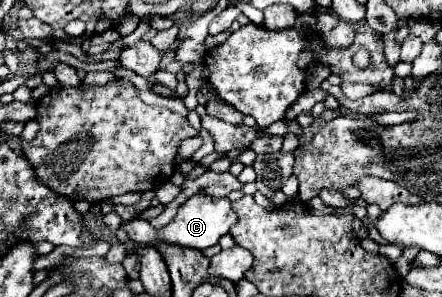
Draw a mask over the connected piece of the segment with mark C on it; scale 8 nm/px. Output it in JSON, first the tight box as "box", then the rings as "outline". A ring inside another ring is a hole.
{"box":[124,194,238,250],"outline":[[[194,194],[192,198],[188,198],[180,208],[178,214],[172,218],[172,222],[160,230],[152,228],[150,222],[142,220],[142,218],[134,218],[130,222],[124,224],[124,230],[128,232],[128,236],[134,242],[142,242],[142,244],[176,244],[176,246],[184,246],[184,248],[196,248],[196,250],[204,250],[210,248],[214,244],[218,244],[220,236],[228,234],[228,230],[232,228],[232,224],[238,220],[238,216],[234,214],[230,200],[228,198],[212,198],[206,194]]]}

